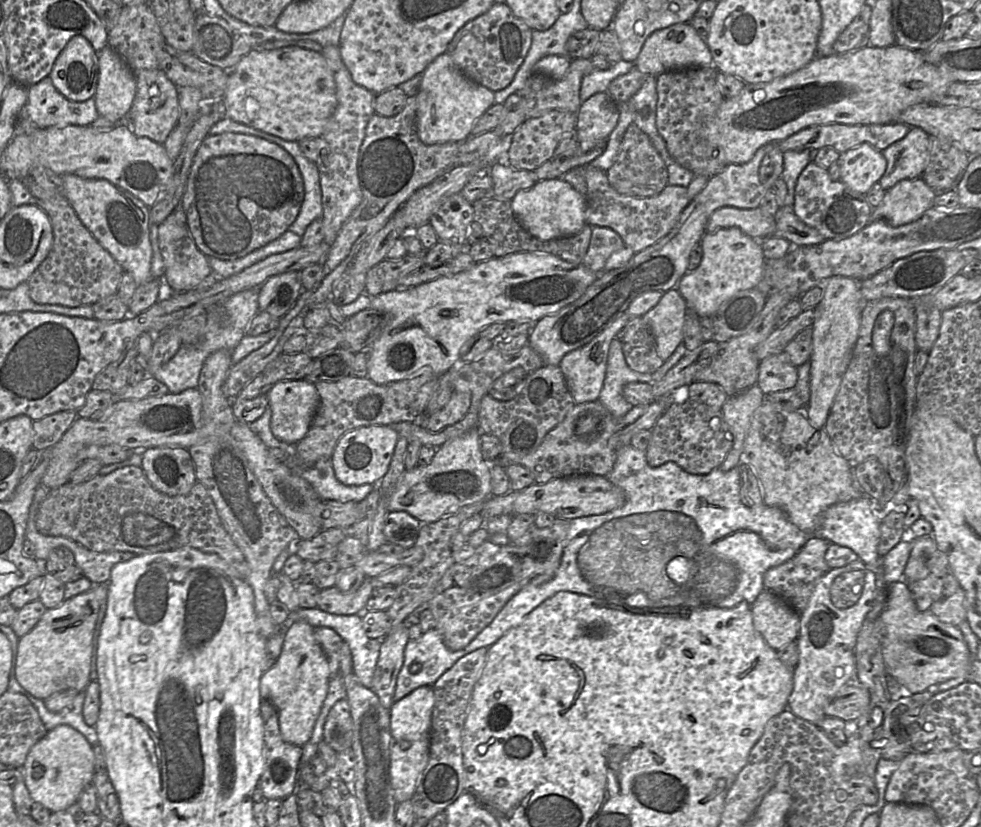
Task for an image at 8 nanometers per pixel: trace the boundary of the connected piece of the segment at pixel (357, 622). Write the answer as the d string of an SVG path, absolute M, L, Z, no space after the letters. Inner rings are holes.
M298 608L290 612L283 623L285 633L297 621L305 621L316 627L328 627L335 630L349 645L353 673L366 688L372 688L372 680L380 655L381 640L369 638L364 630L359 614L336 615L315 608Z

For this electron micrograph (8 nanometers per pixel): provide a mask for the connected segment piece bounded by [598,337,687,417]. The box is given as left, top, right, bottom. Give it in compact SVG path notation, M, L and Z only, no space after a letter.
M615 337L610 343L605 378L598 401L613 416L624 416L633 406L625 400L623 387L631 382L654 383L661 380L686 353L685 345L681 343L658 370L653 373L640 373L628 367L621 340Z

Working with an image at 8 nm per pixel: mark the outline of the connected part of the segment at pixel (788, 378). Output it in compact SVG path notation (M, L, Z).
M782 352L760 362L756 385L764 394L770 394L794 388L797 380L797 367L791 364L788 355Z

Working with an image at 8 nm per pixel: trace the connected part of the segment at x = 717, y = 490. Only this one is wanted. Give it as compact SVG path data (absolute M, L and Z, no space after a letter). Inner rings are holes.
M629 444L618 449L614 466L605 477L623 491L625 503L604 514L570 520L561 562L554 577L540 585L523 587L464 649L452 651L447 648L437 629L424 632L417 639L409 639L404 650L403 665L397 677L394 702L419 687L433 686L461 657L482 647L489 648L506 632L521 624L541 603L561 591L622 604L632 609L732 608L743 601L752 604L760 592L766 590L763 584L766 571L791 559L811 538L822 538L830 543L848 547L868 567L878 567L883 503L866 495L830 506L823 513L818 528L809 532L798 528L777 507L765 504L755 508L746 507L740 499L739 465L728 471L718 467L703 475L688 473L672 461L651 467L647 463L645 451ZM414 663L421 665L417 673L410 672L410 666Z

